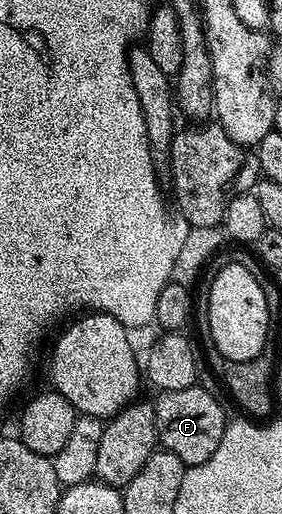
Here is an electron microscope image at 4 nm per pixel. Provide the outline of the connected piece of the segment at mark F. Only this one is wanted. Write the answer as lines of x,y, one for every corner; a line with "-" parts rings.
196,384
183,391
167,391
158,396
158,401
152,402
160,448
176,455
186,467
203,463
215,455
215,447
219,447
219,439
223,439
227,424
224,407
201,388
200,384

